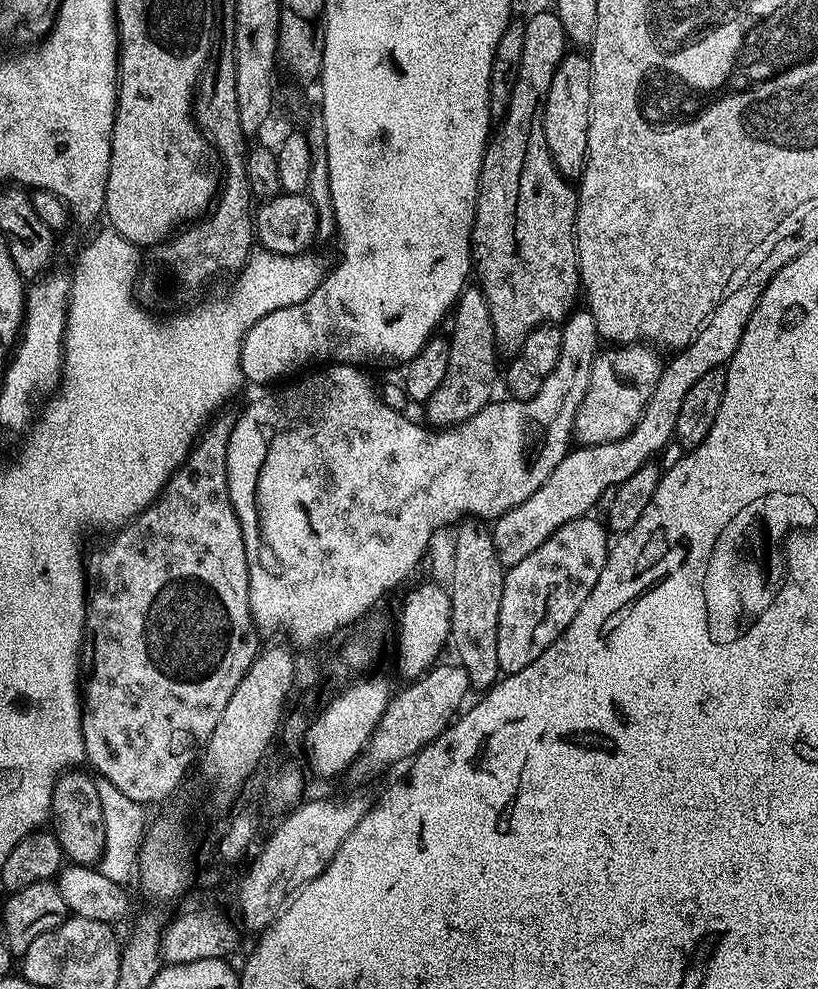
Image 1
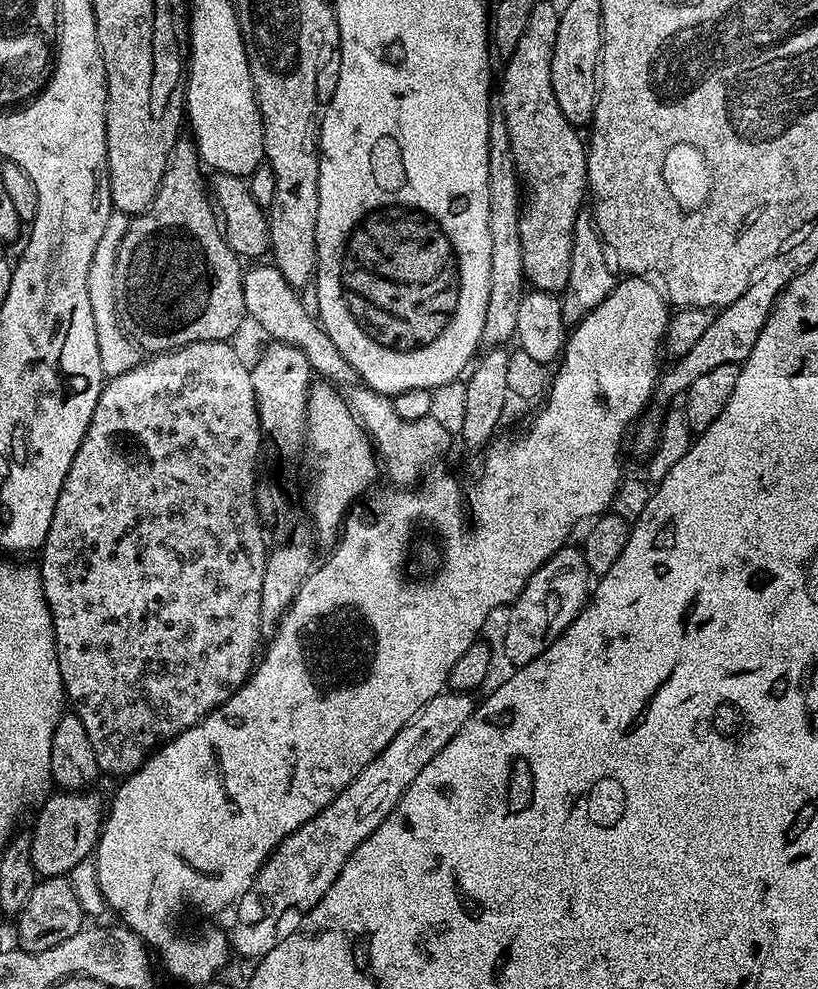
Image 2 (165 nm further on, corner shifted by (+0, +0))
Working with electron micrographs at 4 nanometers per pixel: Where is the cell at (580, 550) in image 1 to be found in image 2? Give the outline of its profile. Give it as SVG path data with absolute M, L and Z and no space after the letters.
M565 546L560 548L556 553L546 561L540 569L526 582L522 594L510 605L512 612L508 616L508 625L504 628L504 656L512 663L512 666L529 664L538 658L538 654L543 652L564 633L574 622L574 618L584 608L590 599L590 584L588 588L588 578L590 571L587 566L586 558L579 547Z

